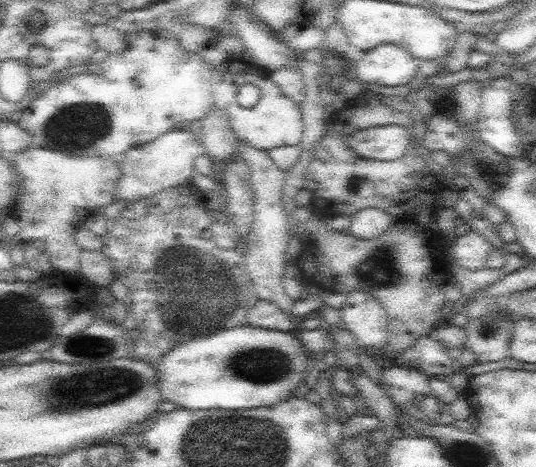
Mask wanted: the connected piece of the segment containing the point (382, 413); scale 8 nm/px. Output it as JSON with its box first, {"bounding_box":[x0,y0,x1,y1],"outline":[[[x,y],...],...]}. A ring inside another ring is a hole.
{"bounding_box":[355,367,402,445],"outline":[[[360,367],[355,377],[356,387],[366,398],[365,406],[372,408],[380,421],[380,428],[387,437],[387,445],[399,438],[402,414],[392,402],[391,396],[380,386],[375,378],[368,377]],[[397,431],[397,433],[395,433]]]}

